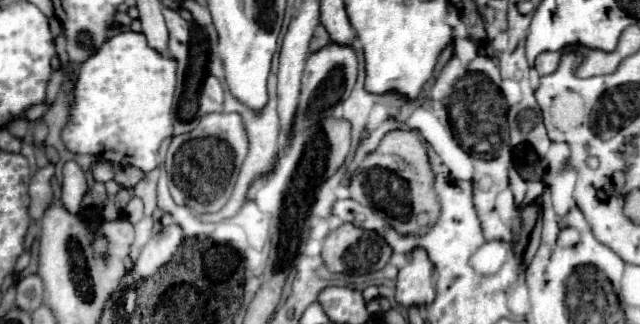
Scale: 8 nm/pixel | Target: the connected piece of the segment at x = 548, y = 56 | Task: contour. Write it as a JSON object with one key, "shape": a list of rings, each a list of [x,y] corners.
{"shape":[[[566,50],[564,52],[542,52],[538,58],[536,58],[536,70],[538,70],[538,74],[540,76],[544,76],[544,74],[552,74],[556,68],[558,68],[558,64],[560,64],[560,60],[562,60],[562,56],[566,54]]]}

